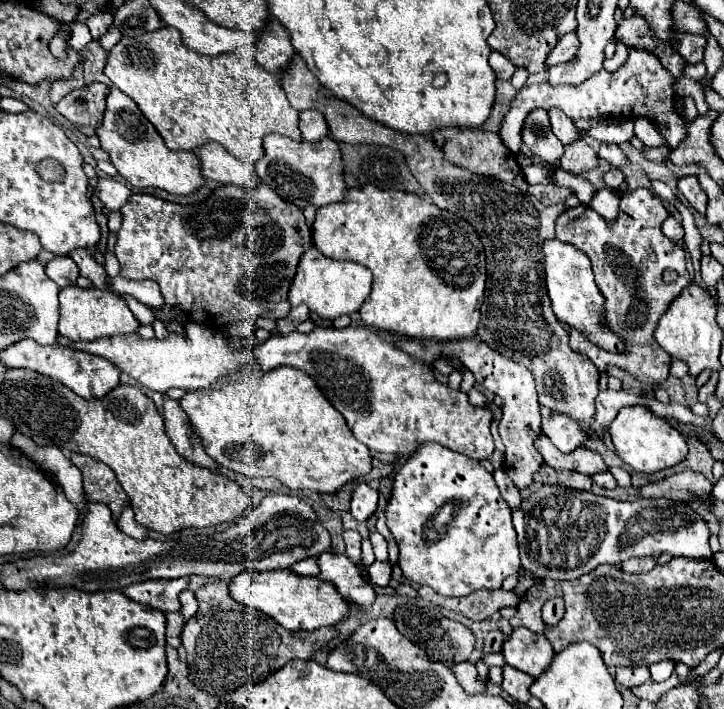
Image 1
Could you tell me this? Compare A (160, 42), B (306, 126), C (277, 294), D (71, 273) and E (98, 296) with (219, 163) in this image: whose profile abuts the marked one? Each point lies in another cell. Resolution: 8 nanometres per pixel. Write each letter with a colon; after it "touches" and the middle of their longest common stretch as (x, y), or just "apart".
A: touches (221, 146)
B: apart
C: touches (240, 186)
D: apart
E: apart

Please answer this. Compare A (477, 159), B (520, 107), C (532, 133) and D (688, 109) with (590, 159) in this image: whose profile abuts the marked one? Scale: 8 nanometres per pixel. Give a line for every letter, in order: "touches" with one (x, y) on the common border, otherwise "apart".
A: apart
B: apart
C: touches (560, 156)
D: apart

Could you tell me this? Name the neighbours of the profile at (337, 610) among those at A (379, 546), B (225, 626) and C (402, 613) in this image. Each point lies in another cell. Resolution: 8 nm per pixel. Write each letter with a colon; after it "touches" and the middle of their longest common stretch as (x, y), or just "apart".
A: apart
B: touches (271, 617)
C: apart

